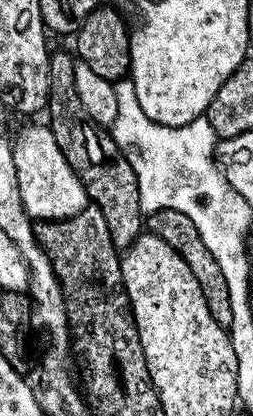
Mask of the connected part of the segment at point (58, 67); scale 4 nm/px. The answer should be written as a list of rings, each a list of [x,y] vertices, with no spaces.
[[[72,51],[49,53],[49,103],[47,105],[47,126],[55,134],[63,158],[75,170],[83,190],[90,201],[107,218],[107,230],[111,230],[111,242],[118,250],[130,248],[143,232],[143,213],[139,202],[139,182],[131,162],[123,158],[119,146],[112,135],[102,125],[97,124],[83,110],[79,94],[75,94],[75,56]]]

